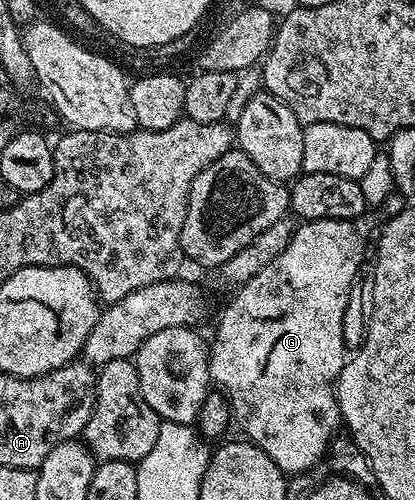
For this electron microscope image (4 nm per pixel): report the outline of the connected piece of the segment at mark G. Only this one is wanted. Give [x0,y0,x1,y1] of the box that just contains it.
[209,219,365,475]

